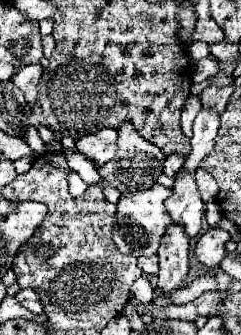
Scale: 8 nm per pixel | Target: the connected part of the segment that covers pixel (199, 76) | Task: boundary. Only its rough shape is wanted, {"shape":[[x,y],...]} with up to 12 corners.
{"shape":[[202,58],[192,80],[196,84],[216,74],[216,60]]}

